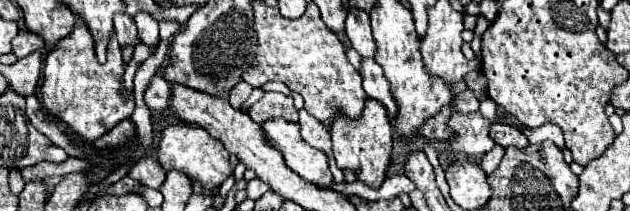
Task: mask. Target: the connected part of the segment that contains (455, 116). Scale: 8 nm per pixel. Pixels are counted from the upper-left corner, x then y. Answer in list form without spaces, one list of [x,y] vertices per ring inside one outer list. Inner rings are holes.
[[[454,110],[448,124],[456,132],[456,138],[444,144],[446,148],[454,150],[454,156],[458,158],[482,156],[494,148],[494,140],[490,138],[492,122],[484,118],[480,112],[460,114],[458,110]]]

